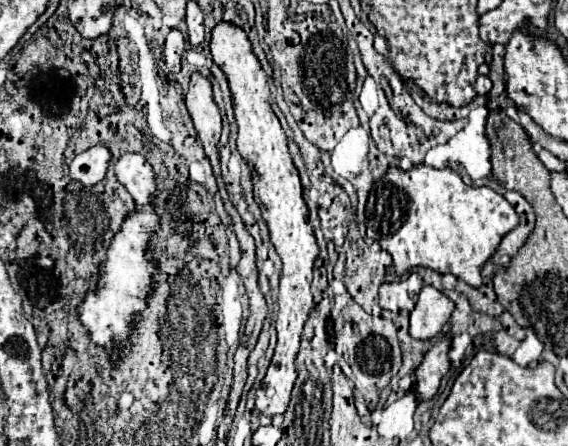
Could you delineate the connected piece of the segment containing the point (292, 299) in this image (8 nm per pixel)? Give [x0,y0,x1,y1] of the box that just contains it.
[210,22,320,414]

